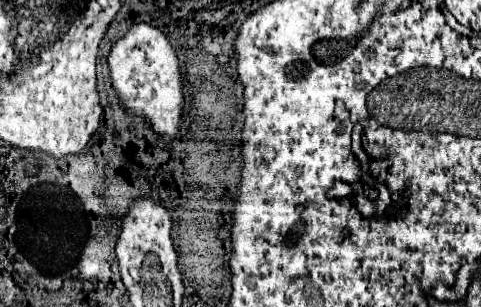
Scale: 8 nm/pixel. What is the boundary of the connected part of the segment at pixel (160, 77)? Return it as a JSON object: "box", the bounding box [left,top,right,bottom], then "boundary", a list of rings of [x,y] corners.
{"box":[108,22,184,140],"boundary":[[[146,22],[132,24],[130,30],[112,46],[108,54],[108,64],[112,86],[120,92],[124,106],[136,114],[146,116],[154,130],[164,136],[164,140],[174,138],[180,128],[180,112],[184,100],[178,58],[168,38],[158,28]]]}

